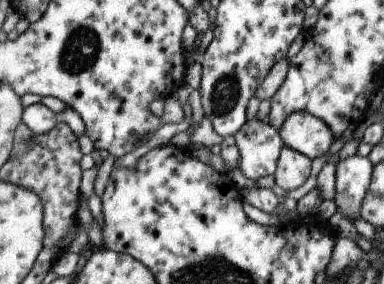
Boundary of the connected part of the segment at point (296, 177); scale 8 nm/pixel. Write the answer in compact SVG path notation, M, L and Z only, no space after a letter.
M284 146L274 172L278 192L289 192L303 186L311 176L311 162L307 155Z

